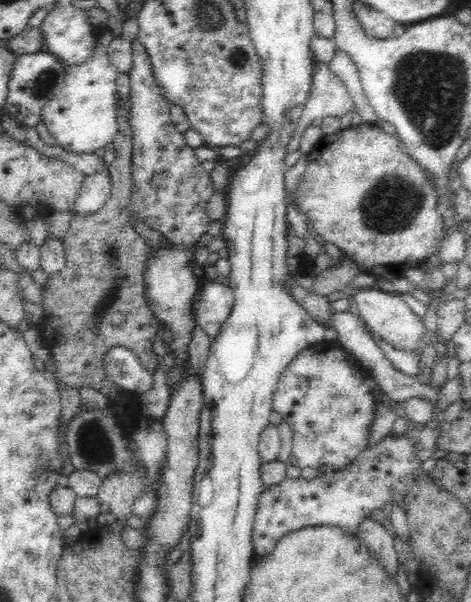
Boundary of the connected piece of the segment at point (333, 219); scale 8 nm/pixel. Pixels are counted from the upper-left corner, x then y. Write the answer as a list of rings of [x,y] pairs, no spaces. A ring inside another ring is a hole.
[[[360,123],[354,127],[339,129],[333,134],[324,134],[323,138],[315,144],[313,150],[308,153],[308,163],[305,174],[301,176],[299,186],[295,188],[293,194],[290,194],[290,190],[286,190],[286,194],[288,205],[295,203],[295,207],[309,219],[309,222],[313,225],[312,228],[323,237],[325,241],[335,244],[346,255],[346,259],[356,262],[363,272],[370,274],[379,275],[385,271],[400,274],[403,270],[418,268],[429,256],[438,253],[443,240],[447,237],[448,230],[445,230],[442,215],[438,211],[438,198],[440,198],[440,195],[436,191],[434,182],[428,178],[428,174],[426,174],[425,169],[419,165],[419,162],[407,154],[405,146],[399,142],[399,139],[389,133],[385,133],[383,129],[376,124]]]

